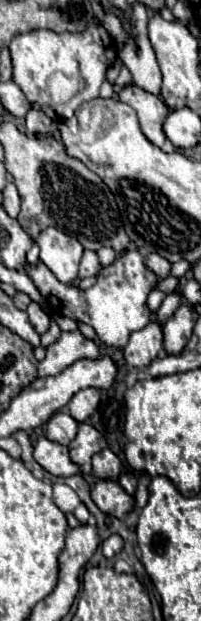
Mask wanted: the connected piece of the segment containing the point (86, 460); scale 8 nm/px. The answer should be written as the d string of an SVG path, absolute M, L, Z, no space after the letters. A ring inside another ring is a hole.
M79 423L77 437L69 443L71 461L79 465L83 475L87 475L87 473L91 473L93 453L99 453L105 447L107 447L107 441L103 439L103 435L95 427L91 427L89 423Z

